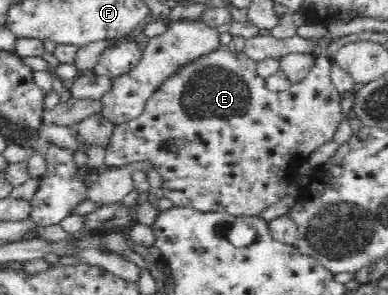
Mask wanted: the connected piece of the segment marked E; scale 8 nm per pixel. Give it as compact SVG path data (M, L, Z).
M220 46L213 53L207 53L206 56L191 61L190 64L179 69L174 76L167 78L167 81L162 83L159 89L147 100L144 112L139 117L114 127L111 143L106 148L104 168L119 168L133 162L150 161L163 179L163 185L160 188L163 190L163 196L168 198L173 206L191 207L201 212L225 212L234 216L261 215L265 209L277 204L287 196L289 186L299 179L299 169L302 164L308 162L309 156L317 147L333 141L340 121L345 119L345 115L341 111L342 94L337 91L331 79L332 59L325 54L316 54L312 63L310 72L301 81L292 83L283 91L272 92L266 88L265 78L257 73L254 59L247 57L244 52L235 54L227 47Z

